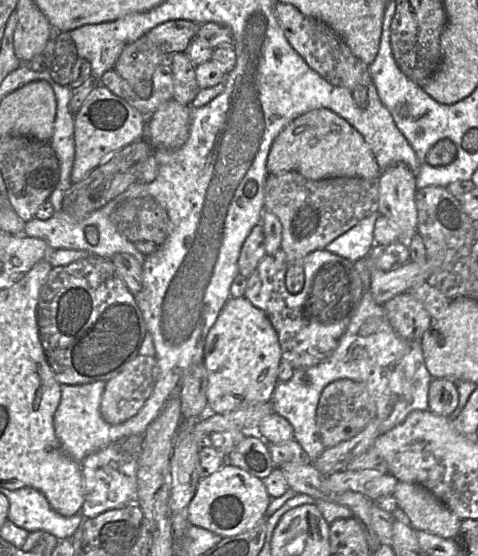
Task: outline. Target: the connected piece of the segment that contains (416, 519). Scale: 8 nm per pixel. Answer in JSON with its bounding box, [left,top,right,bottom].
[392,481,462,539]

